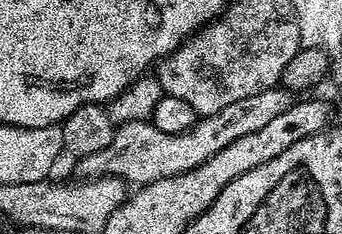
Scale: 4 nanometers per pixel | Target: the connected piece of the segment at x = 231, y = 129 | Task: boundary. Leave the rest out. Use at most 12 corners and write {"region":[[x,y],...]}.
{"region":[[284,87],[237,99],[184,133],[127,121],[74,163],[136,186],[209,160],[290,107]]}

